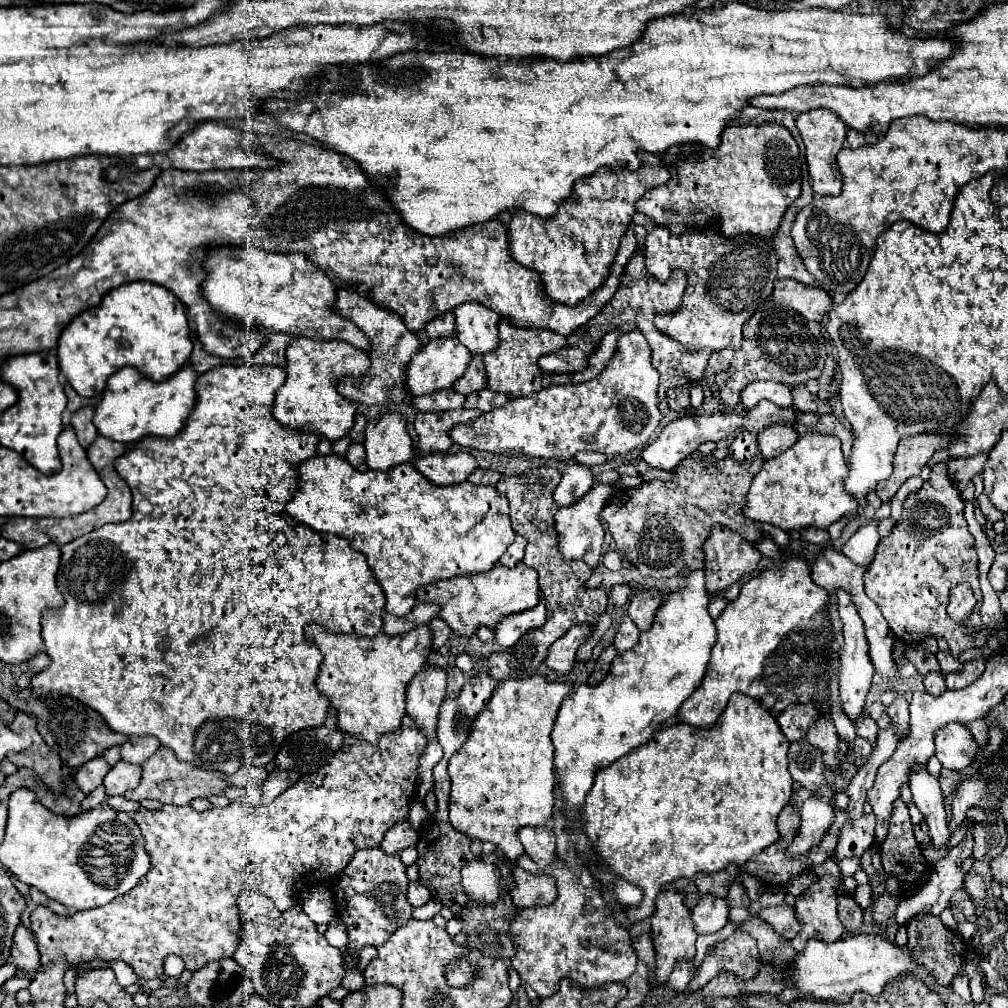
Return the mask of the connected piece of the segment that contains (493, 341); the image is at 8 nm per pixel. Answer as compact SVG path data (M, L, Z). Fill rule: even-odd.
M465 303L455 311L455 337L473 353L485 355L497 349L497 313L489 313L483 305Z

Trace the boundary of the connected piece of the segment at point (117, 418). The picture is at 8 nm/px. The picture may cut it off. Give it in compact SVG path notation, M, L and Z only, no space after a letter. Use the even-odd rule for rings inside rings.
M185 365L185 369L177 373L177 377L169 377L169 381L163 381L161 385L149 381L147 377L141 377L137 369L121 369L113 377L109 377L103 397L95 407L93 425L97 427L99 435L119 443L137 443L149 435L173 437L185 425L189 409L193 409L195 381L197 373L193 373L189 365Z

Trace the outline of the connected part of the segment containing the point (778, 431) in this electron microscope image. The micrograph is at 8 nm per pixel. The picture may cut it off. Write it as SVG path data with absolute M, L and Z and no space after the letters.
M773 423L759 433L759 451L765 459L769 459L769 457L775 457L777 453L783 453L785 449L789 449L793 445L793 441L797 441L797 431L793 433L791 425Z

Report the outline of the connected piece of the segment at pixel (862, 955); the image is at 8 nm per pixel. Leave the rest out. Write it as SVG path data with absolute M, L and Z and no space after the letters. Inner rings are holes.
M851 935L845 941L835 941L829 945L811 939L807 941L805 951L797 953L797 963L791 963L789 979L803 995L827 1001L849 997L859 991L877 995L889 981L905 975L909 965L913 965L913 959L907 947L889 943L881 935Z

